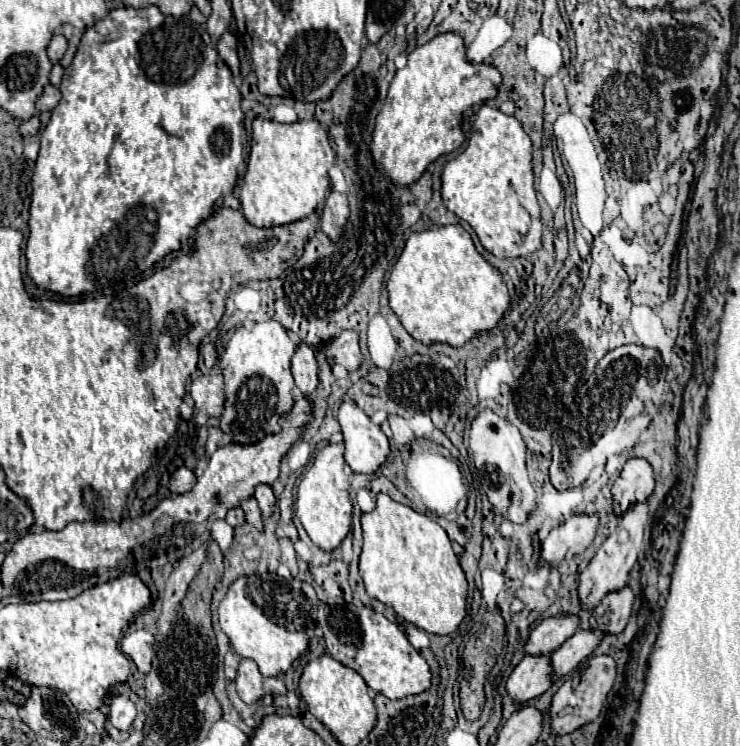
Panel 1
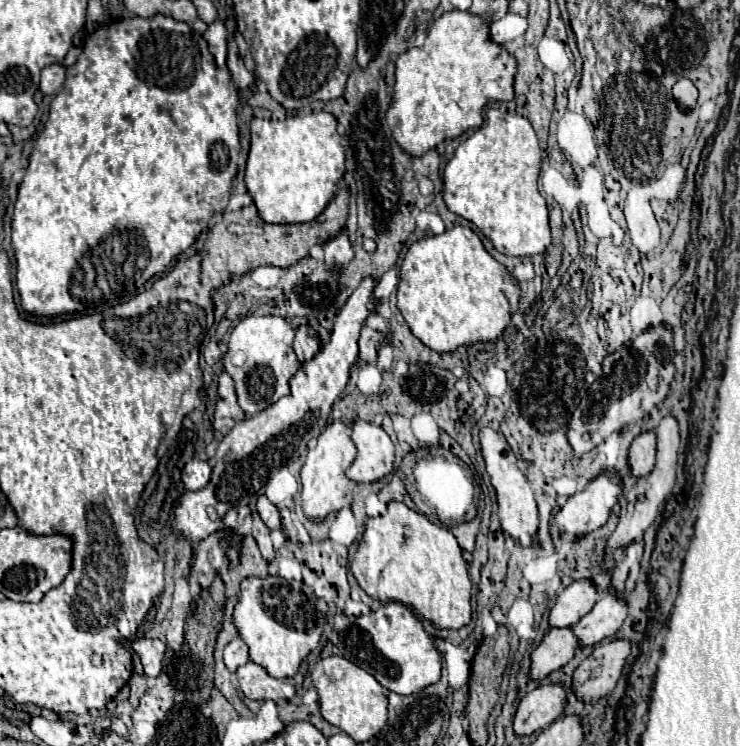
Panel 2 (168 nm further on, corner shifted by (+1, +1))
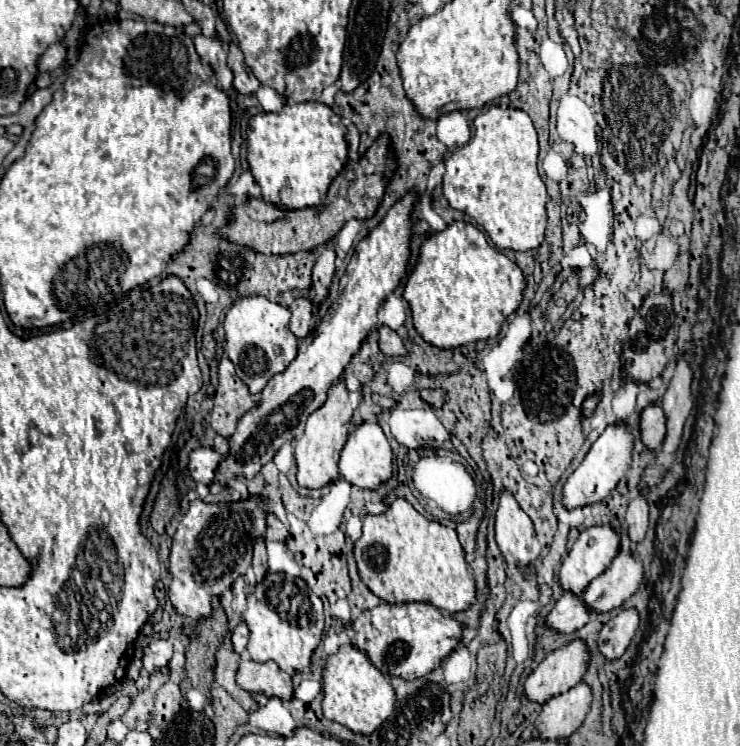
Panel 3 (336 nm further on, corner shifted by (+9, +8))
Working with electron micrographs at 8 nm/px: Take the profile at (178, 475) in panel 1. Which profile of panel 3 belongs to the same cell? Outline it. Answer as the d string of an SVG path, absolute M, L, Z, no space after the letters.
M196 448L190 452L190 462L188 462L188 470L190 476L194 478L194 482L198 484L212 484L212 476L216 470L216 464L222 460L222 456L218 452L214 452L212 448Z

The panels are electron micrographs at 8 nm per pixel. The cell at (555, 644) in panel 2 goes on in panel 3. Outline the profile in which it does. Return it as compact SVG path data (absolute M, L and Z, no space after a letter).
M564 592L564 596L556 602L552 612L546 618L546 626L554 632L576 632L590 620L588 608L580 596Z

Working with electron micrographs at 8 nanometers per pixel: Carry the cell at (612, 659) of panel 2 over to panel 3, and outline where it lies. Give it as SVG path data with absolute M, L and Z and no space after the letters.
M624 610L616 618L604 624L598 634L598 650L606 662L618 660L628 648L634 632L638 630L638 616L634 610Z

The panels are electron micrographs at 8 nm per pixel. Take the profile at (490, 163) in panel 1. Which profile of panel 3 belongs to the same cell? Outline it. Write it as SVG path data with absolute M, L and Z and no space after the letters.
M490 106L488 110L480 112L474 118L474 132L468 144L456 148L446 160L446 174L442 182L442 190L446 200L452 208L468 214L482 226L496 248L510 248L510 250L532 250L544 242L544 228L546 228L546 186L538 176L536 158L538 158L538 138L532 126L532 120L526 112L518 108L500 108Z

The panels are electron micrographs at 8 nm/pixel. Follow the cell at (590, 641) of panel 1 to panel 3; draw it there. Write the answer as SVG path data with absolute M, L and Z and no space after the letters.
M618 552L610 568L600 574L582 594L590 612L602 614L620 608L642 582L642 564L628 552Z

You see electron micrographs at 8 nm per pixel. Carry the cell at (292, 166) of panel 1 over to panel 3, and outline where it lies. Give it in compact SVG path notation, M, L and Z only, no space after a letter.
M318 102L286 104L276 114L262 112L250 118L246 160L256 184L262 190L262 198L282 210L302 210L302 208L312 208L322 204L328 186L348 162L348 146L344 134L346 134L346 126L342 124L340 116L336 116L330 106Z

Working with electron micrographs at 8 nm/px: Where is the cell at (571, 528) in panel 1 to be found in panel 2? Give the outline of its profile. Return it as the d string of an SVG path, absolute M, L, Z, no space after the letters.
M602 471L600 475L590 479L590 483L582 491L568 497L568 501L556 513L556 527L562 533L572 533L572 535L578 535L578 537L588 533L588 531L594 531L594 529L602 527L608 521L608 515L610 515L612 507L618 503L620 493L622 493L620 475L616 471Z

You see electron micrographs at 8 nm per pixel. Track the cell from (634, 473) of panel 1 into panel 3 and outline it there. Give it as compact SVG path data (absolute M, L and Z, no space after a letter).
M648 406L640 414L640 438L648 450L656 450L664 440L664 412L660 406Z

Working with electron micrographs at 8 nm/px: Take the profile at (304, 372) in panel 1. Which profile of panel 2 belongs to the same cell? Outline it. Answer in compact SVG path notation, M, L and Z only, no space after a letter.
M300 325L294 339L294 351L298 355L298 361L304 363L312 359L320 351L320 337L310 325Z

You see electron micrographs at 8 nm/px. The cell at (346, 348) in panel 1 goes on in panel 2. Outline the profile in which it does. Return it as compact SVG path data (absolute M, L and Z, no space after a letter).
M364 327L362 329L362 335L360 335L360 359L362 361L376 361L378 359L378 349L382 345L382 339L384 339L384 333L378 331L378 329L372 329L372 327Z

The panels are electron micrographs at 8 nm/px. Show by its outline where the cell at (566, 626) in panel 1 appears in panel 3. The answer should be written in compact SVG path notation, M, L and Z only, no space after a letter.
M594 526L580 534L560 568L560 588L580 596L586 586L600 576L614 560L620 536L610 526Z

